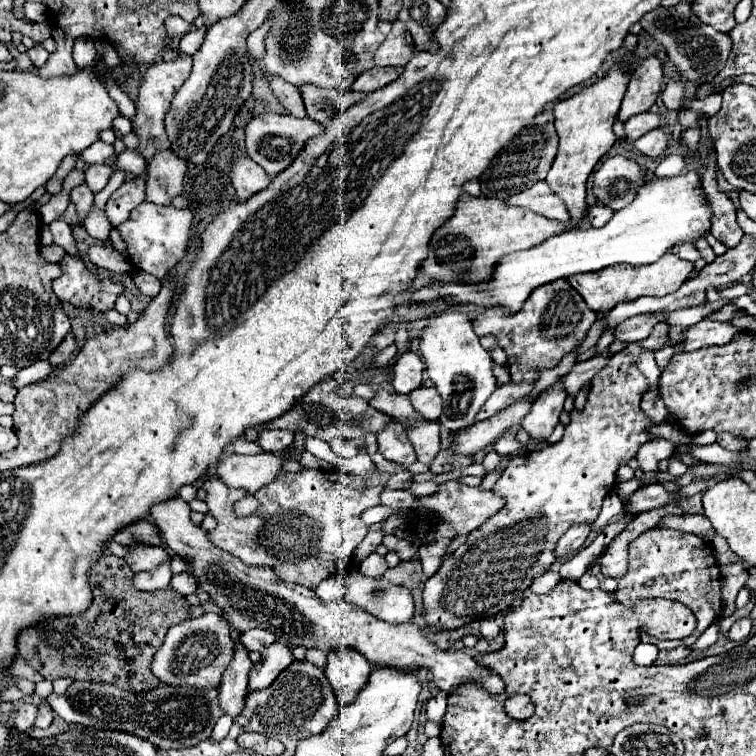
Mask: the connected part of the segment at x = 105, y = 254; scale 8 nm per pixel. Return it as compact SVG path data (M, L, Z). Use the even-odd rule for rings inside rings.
M112 244L92 246L92 248L88 250L88 256L90 256L90 260L92 260L98 268L102 268L102 270L114 274L114 276L122 276L122 274L128 274L128 272L132 274L132 272L134 272L134 266L128 264L126 256L122 256L118 250L114 250Z

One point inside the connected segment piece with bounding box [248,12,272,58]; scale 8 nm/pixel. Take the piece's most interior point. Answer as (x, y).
(256, 40)

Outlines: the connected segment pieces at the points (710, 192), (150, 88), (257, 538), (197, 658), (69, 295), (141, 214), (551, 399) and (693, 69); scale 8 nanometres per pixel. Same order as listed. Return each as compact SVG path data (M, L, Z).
M708 152L710 158L710 166L706 168L706 174L702 178L704 184L704 192L710 200L710 206L714 210L714 218L712 218L712 230L710 234L720 240L724 246L734 248L738 246L738 242L742 240L744 232L736 222L736 208L732 204L732 200L726 194L718 192L716 186L716 166L714 166L714 154Z
M180 52L180 56L176 60L172 60L172 62L156 62L156 64L152 64L146 70L144 78L142 78L138 112L136 112L136 118L134 118L132 124L134 124L134 130L140 136L140 148L138 148L138 152L146 160L152 160L152 156L154 156L156 150L168 150L170 148L170 142L168 142L166 132L164 132L164 116L168 114L168 108L170 108L170 102L172 102L176 90L190 76L190 70L192 70L192 58L188 54L184 54L184 52Z
M302 468L300 472L280 472L274 482L254 492L254 498L258 500L258 508L254 514L244 518L238 518L234 514L234 502L248 496L248 492L228 488L218 478L206 478L202 480L202 488L206 492L206 504L210 508L210 514L218 522L216 528L208 532L208 540L216 548L240 558L246 566L272 568L280 578L296 580L296 584L314 590L322 580L332 576L340 578L348 572L352 554L368 532L368 526L360 520L360 516L366 508L380 504L380 494L386 488L390 476L392 472L380 472L380 470L376 470L372 476L354 476L354 474L346 476L344 472L328 472L314 468Z
M204 614L200 618L184 620L168 630L164 644L154 654L152 672L164 684L212 688L220 684L222 672L230 664L232 654L234 642L230 638L228 622L222 620L220 614Z
M64 256L60 262L62 276L54 280L54 294L68 304L74 306L90 306L98 312L110 310L116 304L118 294L122 294L122 286L114 280L100 280L92 274L80 258Z
M142 202L138 208L130 212L130 218L122 222L116 230L128 244L130 260L136 268L164 280L168 272L184 258L188 240L190 240L190 228L192 228L194 212L190 208L178 210L174 206L158 206L152 202Z
M558 380L532 402L530 412L522 422L524 430L534 440L546 440L558 424L558 416L562 412L564 400L566 400L566 390L564 390L564 384Z
M680 2L680 4L672 6L672 8L658 6L656 10L648 12L640 20L640 24L658 44L664 46L668 58L678 68L678 74L682 78L686 78L686 80L692 80L696 84L712 82L716 78L716 74L720 74L720 70L728 62L728 56L730 56L730 50L732 50L730 36L714 30L708 24L702 24L696 18L696 14L692 12L688 2Z

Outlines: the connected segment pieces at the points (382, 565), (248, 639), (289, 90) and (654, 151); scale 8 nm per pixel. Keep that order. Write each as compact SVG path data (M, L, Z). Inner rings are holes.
M376 552L370 554L368 558L364 558L362 564L360 564L360 572L364 576L370 576L370 578L380 578L386 570L388 570L388 564L386 564L384 556L380 556Z
M248 630L242 634L242 644L248 648L248 650L256 650L256 652L262 652L264 646L270 646L272 642L276 640L276 636L268 630Z
M272 76L270 86L272 86L276 98L282 102L282 106L288 110L288 114L292 114L296 118L304 118L306 116L304 102L302 102L298 86L292 86L292 84L284 82L284 78L276 78L276 76Z
M656 128L656 130L644 134L642 138L638 138L634 142L634 146L636 146L636 150L640 150L642 154L646 154L650 158L658 158L658 156L662 156L668 150L670 136L664 130Z

